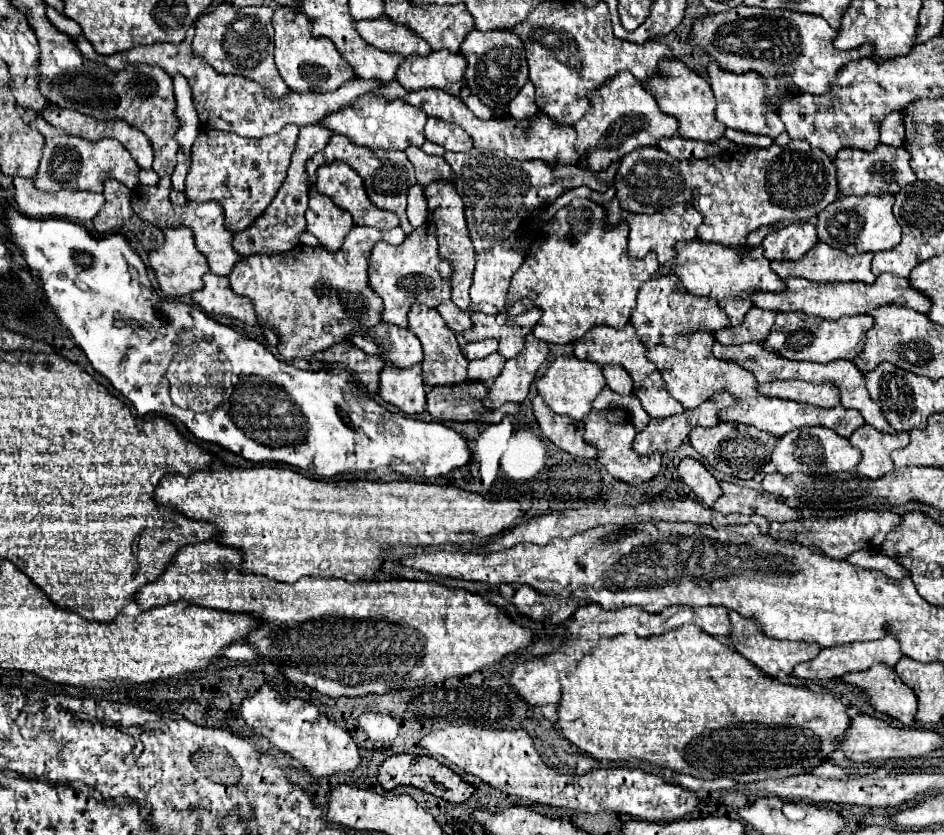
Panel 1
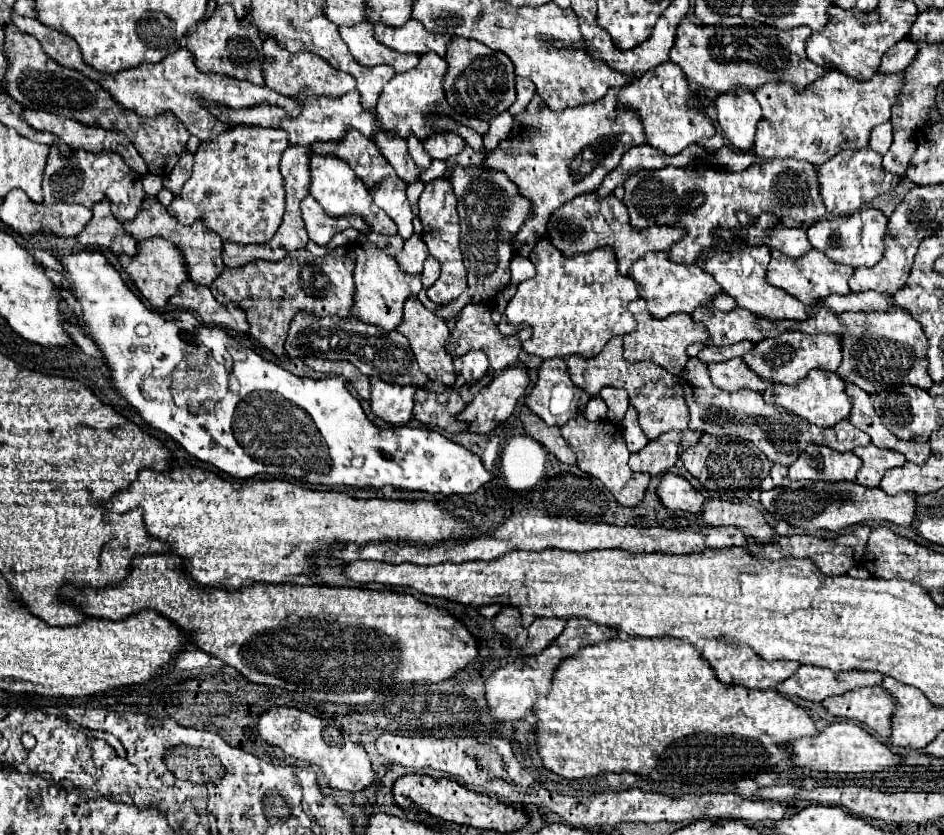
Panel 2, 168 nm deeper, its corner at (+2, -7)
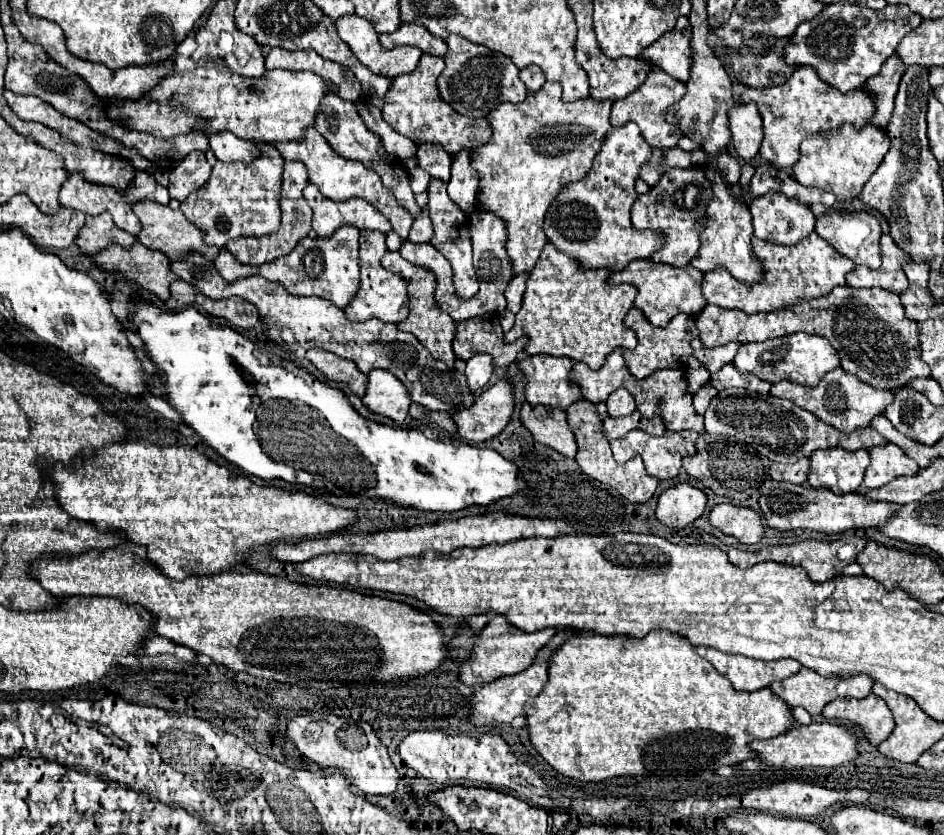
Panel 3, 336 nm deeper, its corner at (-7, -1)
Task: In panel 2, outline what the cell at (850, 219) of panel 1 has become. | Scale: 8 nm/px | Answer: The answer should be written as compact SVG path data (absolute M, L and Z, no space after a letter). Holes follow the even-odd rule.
M862 209L850 217L822 219L808 227L808 241L814 249L826 253L832 261L850 267L874 267L882 259L882 235L886 231L888 219L878 209Z

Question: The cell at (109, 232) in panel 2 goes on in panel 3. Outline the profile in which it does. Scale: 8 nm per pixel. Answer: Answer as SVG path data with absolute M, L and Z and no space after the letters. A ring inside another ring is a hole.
M111 213L87 217L85 225L81 227L81 231L77 235L79 249L89 255L103 251L111 243L131 247L135 241L137 241L137 237L131 237L131 233L123 233L123 229L115 229L115 223L111 221Z

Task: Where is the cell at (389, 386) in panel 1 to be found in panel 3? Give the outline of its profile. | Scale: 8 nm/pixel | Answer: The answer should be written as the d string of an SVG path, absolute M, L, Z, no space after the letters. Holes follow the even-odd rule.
M375 369L369 373L369 385L363 403L371 411L385 415L401 425L409 413L411 393L407 393L405 385L395 375L383 369Z

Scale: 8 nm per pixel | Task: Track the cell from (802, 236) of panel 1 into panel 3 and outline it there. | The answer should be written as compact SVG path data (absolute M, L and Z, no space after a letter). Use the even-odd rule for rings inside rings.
M767 193L749 205L753 217L753 235L779 245L795 245L809 237L815 227L815 217L807 205L781 193Z

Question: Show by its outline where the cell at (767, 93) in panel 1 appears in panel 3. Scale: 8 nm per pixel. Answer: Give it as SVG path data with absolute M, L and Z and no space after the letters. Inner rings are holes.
M737 103L729 109L729 123L737 155L745 161L751 161L757 155L763 139L759 109L755 109L751 103Z

